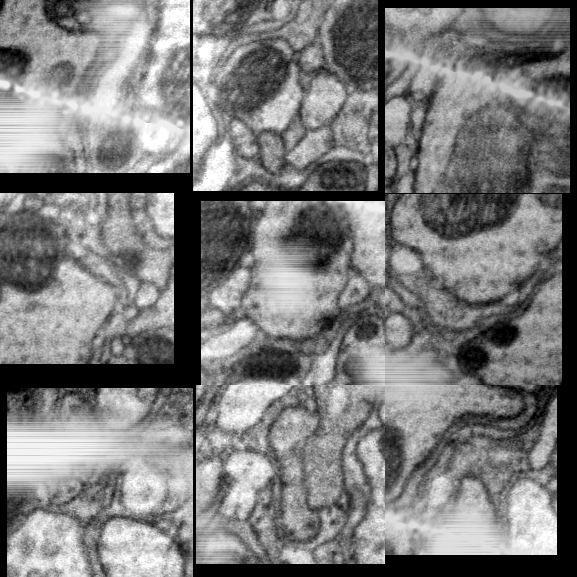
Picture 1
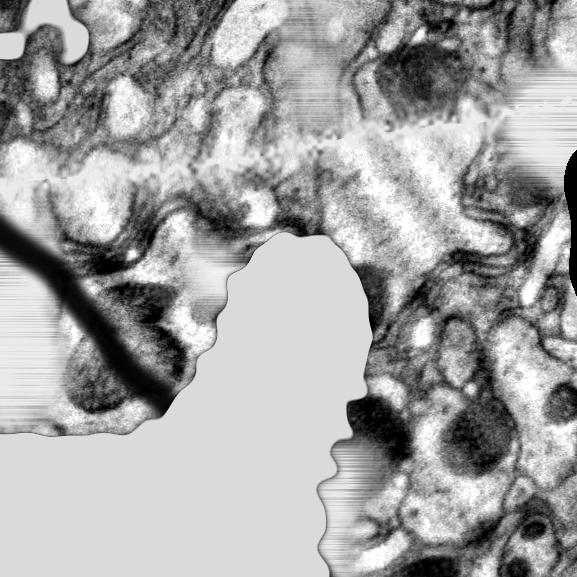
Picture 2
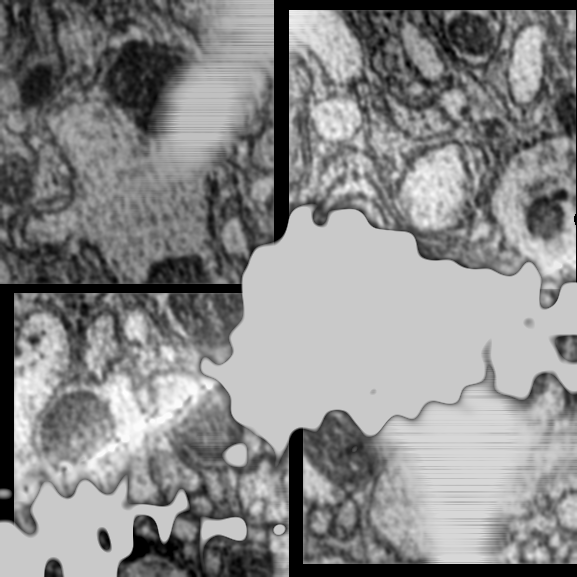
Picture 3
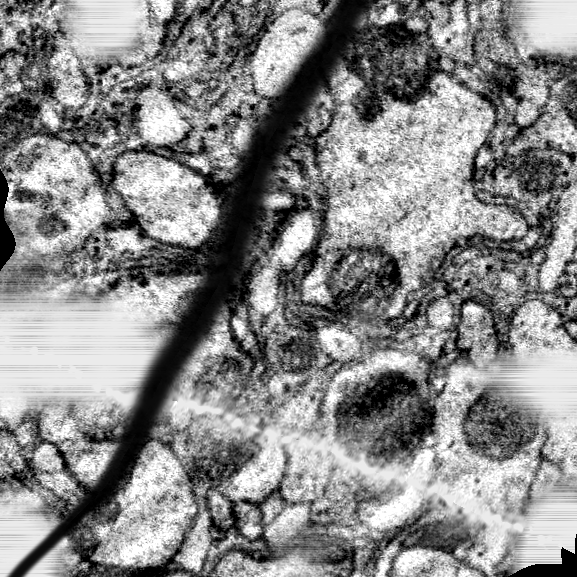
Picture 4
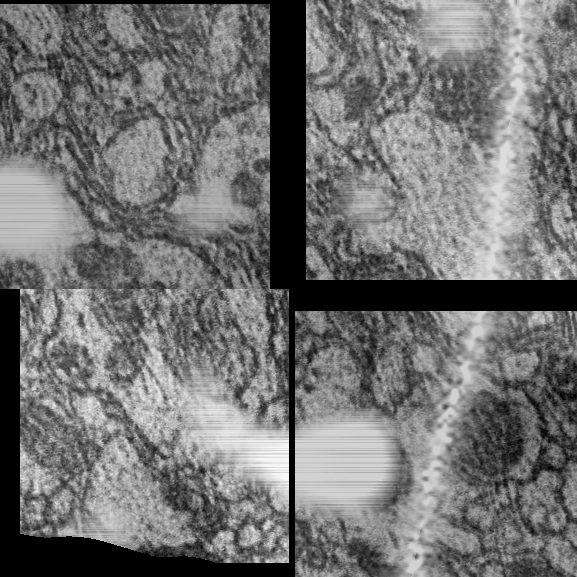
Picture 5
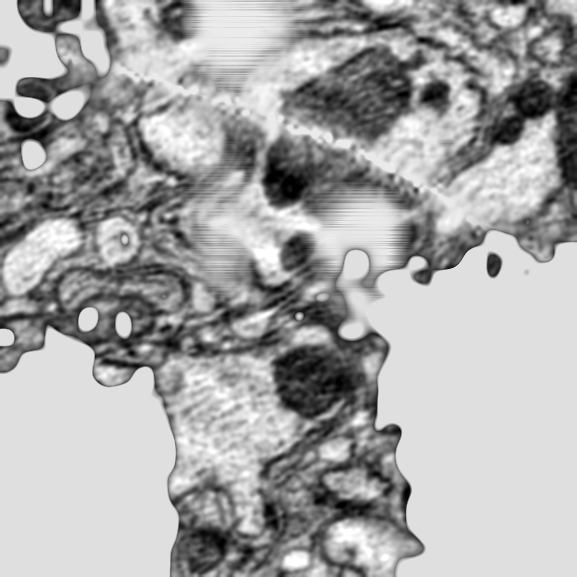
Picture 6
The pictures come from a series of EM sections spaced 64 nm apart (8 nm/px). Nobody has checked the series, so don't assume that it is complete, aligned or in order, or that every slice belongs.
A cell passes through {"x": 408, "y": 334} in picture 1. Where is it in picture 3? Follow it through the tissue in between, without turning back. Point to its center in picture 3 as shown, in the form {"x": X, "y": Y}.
{"x": 571, "y": 510}

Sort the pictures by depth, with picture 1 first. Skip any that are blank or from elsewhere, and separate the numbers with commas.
1, 2, 4, 5, 3, 6

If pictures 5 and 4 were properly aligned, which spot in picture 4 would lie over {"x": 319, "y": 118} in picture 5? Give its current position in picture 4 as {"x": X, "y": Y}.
{"x": 545, "y": 98}

